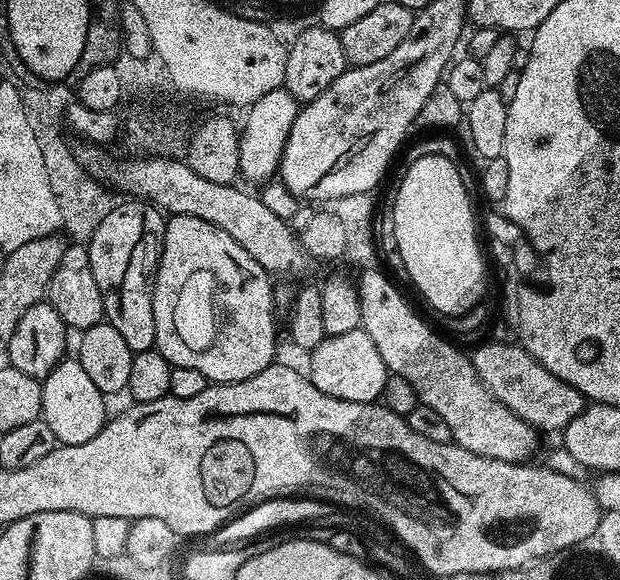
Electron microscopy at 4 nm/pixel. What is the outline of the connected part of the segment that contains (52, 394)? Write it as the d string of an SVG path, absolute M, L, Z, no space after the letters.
M65 357L61 359L52 372L42 380L41 416L46 425L50 425L50 433L54 433L57 444L82 445L97 435L110 418L106 404L106 396L100 392L98 385L90 381L86 369L82 369L79 358Z

